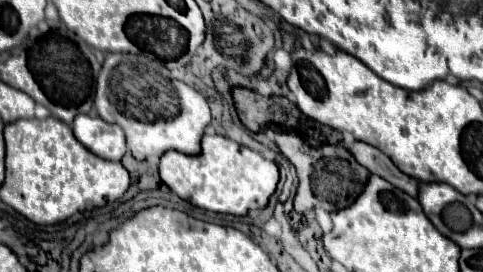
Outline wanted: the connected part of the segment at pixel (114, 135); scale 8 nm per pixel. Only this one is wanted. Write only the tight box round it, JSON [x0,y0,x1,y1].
[72,114,126,160]

